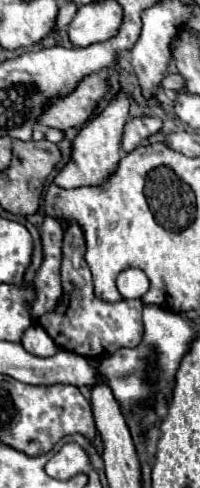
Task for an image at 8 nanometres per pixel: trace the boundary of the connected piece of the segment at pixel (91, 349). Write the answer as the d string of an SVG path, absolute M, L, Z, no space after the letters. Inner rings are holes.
M71 225L65 231L63 239L63 263L61 263L61 279L63 279L63 299L57 309L39 319L41 327L49 333L49 337L59 345L59 349L75 351L83 357L103 359L113 355L123 347L137 347L143 339L143 321L141 321L141 299L121 299L117 303L107 303L93 293L91 271L85 261L85 239L77 225Z

